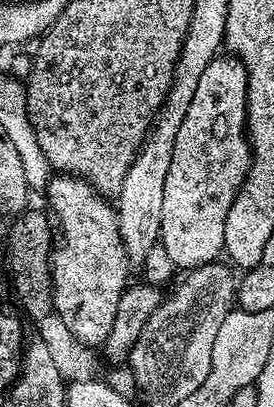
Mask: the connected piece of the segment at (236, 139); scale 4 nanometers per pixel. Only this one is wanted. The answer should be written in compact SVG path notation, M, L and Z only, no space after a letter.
M215 57L212 63L208 63L208 67L204 67L204 75L200 75L200 83L196 83L196 95L192 95L192 104L188 106L188 115L184 115L180 131L176 131L172 163L168 167L168 179L164 179L160 238L175 270L199 269L202 265L217 262L223 256L226 247L224 219L228 219L228 211L250 170L250 139L246 131L246 96L249 86L246 68L238 62L237 57Z

